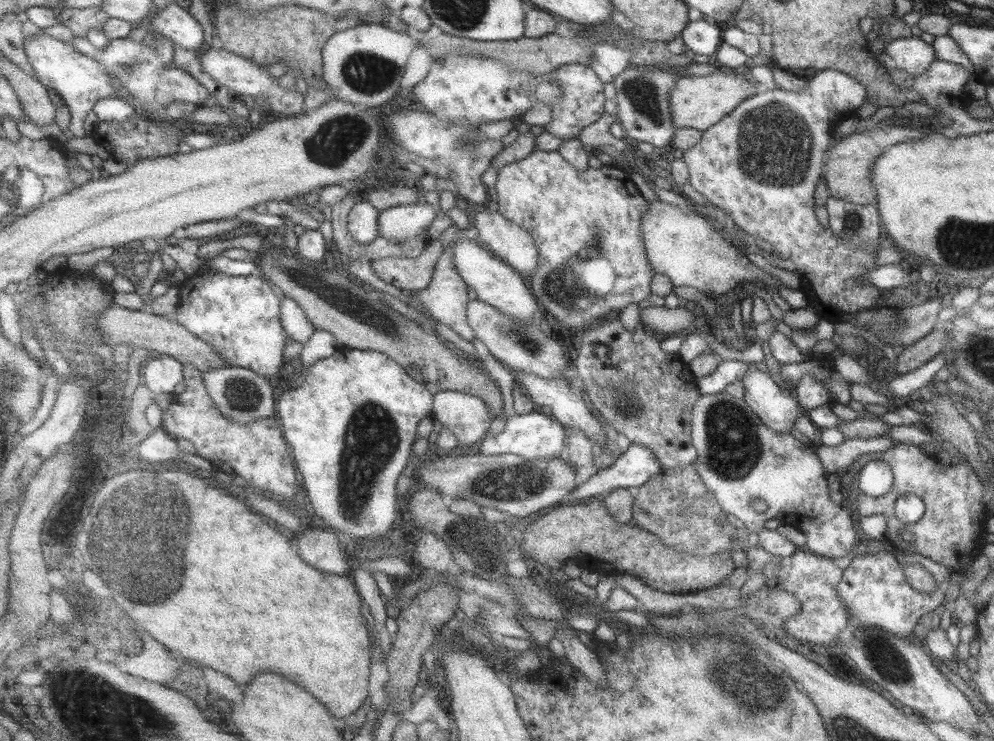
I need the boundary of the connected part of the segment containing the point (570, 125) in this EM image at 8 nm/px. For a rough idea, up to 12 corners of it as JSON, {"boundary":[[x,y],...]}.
{"boundary":[[567,64],[551,78],[563,97],[542,129],[575,138],[604,113],[604,83],[591,67]]}

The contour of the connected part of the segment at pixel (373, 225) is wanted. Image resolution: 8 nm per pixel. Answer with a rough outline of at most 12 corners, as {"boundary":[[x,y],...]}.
{"boundary":[[363,199],[351,210],[348,228],[367,246],[381,234],[381,212]]}

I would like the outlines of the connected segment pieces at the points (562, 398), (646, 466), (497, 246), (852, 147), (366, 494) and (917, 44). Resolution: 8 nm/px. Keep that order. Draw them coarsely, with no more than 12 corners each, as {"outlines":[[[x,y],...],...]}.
{"outlines":[[[509,368],[537,406],[551,408],[565,428],[577,428],[594,449],[605,435],[571,384]],[[631,444],[611,466],[578,483],[577,498],[637,491],[662,471],[653,452]],[[468,208],[477,242],[525,276],[541,253],[499,210]],[[885,128],[831,142],[823,163],[829,198],[875,205],[869,170],[893,144],[923,131]],[[338,351],[279,399],[312,507],[357,546],[400,526],[435,396]],[[914,36],[888,40],[875,58],[885,70],[911,78],[936,60],[933,47]]]}

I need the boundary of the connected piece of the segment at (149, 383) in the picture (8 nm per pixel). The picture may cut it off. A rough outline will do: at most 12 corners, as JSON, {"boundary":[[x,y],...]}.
{"boundary":[[169,355],[145,361],[145,385],[156,396],[186,380],[185,365]]}

